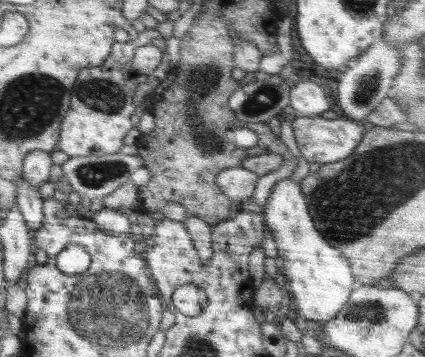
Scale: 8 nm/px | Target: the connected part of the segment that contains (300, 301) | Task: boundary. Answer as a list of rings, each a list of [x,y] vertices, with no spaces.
[[[290,178],[278,181],[262,212],[277,244],[278,255],[283,259],[284,274],[293,301],[293,314],[325,324],[337,320],[350,301],[357,278],[349,260],[323,237],[314,224],[300,182]]]

